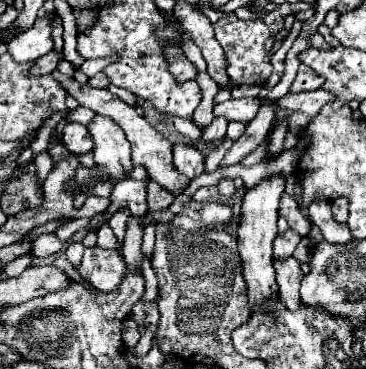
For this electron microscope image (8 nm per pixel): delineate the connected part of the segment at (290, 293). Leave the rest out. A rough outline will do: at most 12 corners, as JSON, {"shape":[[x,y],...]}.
{"shape":[[294,258],[274,262],[280,300],[290,312],[298,312],[300,262]]}

